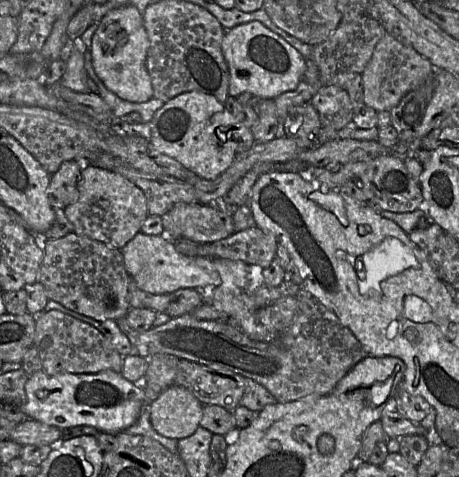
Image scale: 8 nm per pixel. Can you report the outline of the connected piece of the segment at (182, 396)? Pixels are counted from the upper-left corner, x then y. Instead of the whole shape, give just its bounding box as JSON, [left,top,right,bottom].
[148,387,204,440]

